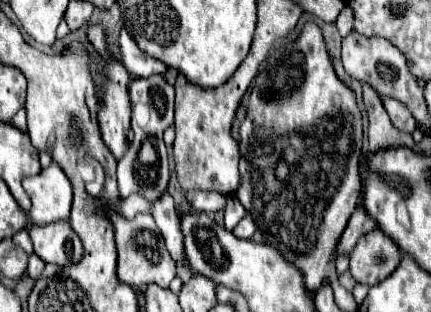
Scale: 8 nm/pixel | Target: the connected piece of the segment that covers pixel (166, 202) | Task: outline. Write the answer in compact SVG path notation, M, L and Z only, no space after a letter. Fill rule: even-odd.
M168 192L162 194L160 200L152 202L152 216L154 216L156 226L160 228L164 240L166 240L166 248L170 250L170 256L176 262L186 264L184 236L182 236L182 230L180 230L180 212L176 210L174 200Z

